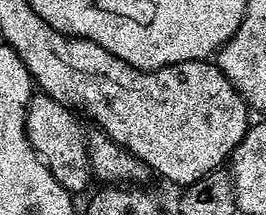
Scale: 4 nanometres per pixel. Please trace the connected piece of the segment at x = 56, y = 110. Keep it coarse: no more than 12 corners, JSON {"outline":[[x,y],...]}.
{"outline":[[42,92],[27,105],[33,148],[72,196],[93,182],[87,135]]}

